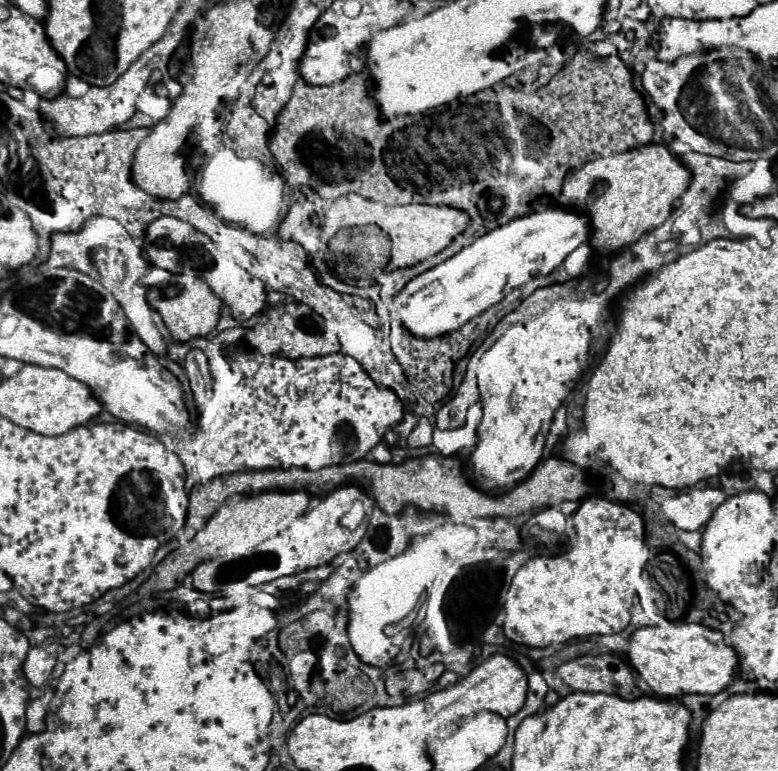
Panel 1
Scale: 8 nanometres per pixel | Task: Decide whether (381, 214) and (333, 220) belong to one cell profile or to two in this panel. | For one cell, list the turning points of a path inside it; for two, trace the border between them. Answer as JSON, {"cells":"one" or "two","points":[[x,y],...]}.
{"cells":"one","points":[[337,214]]}

